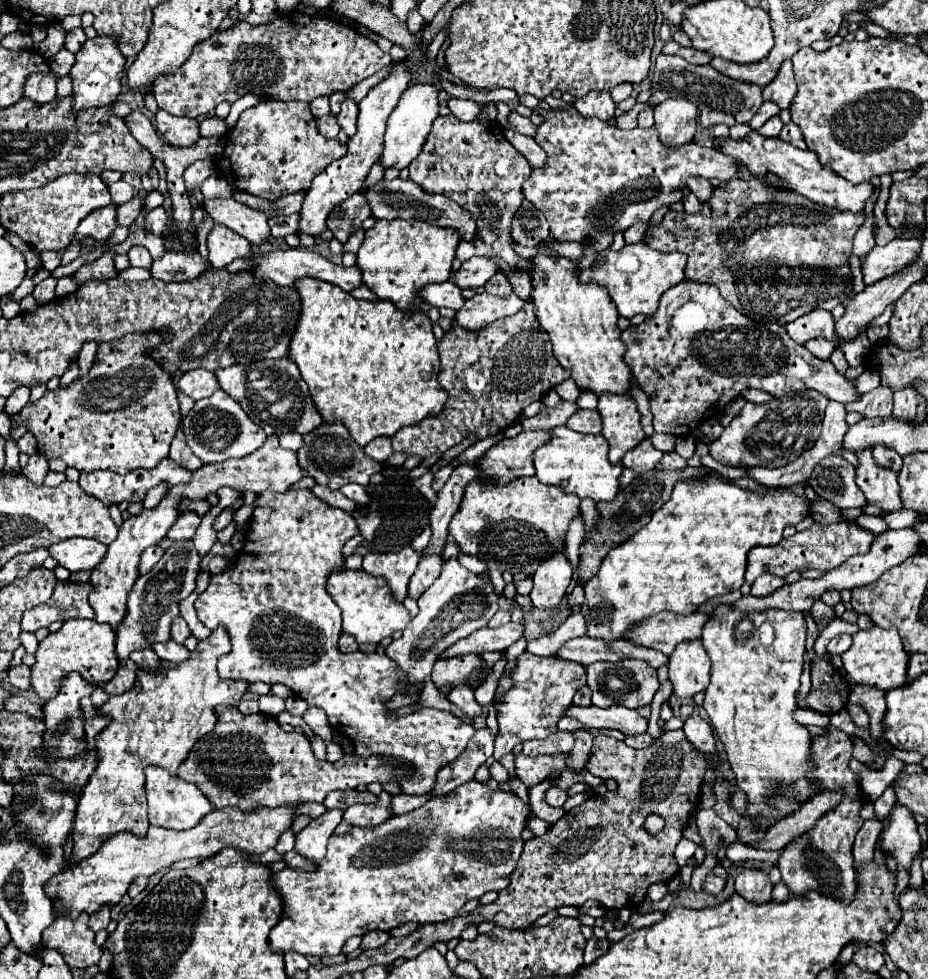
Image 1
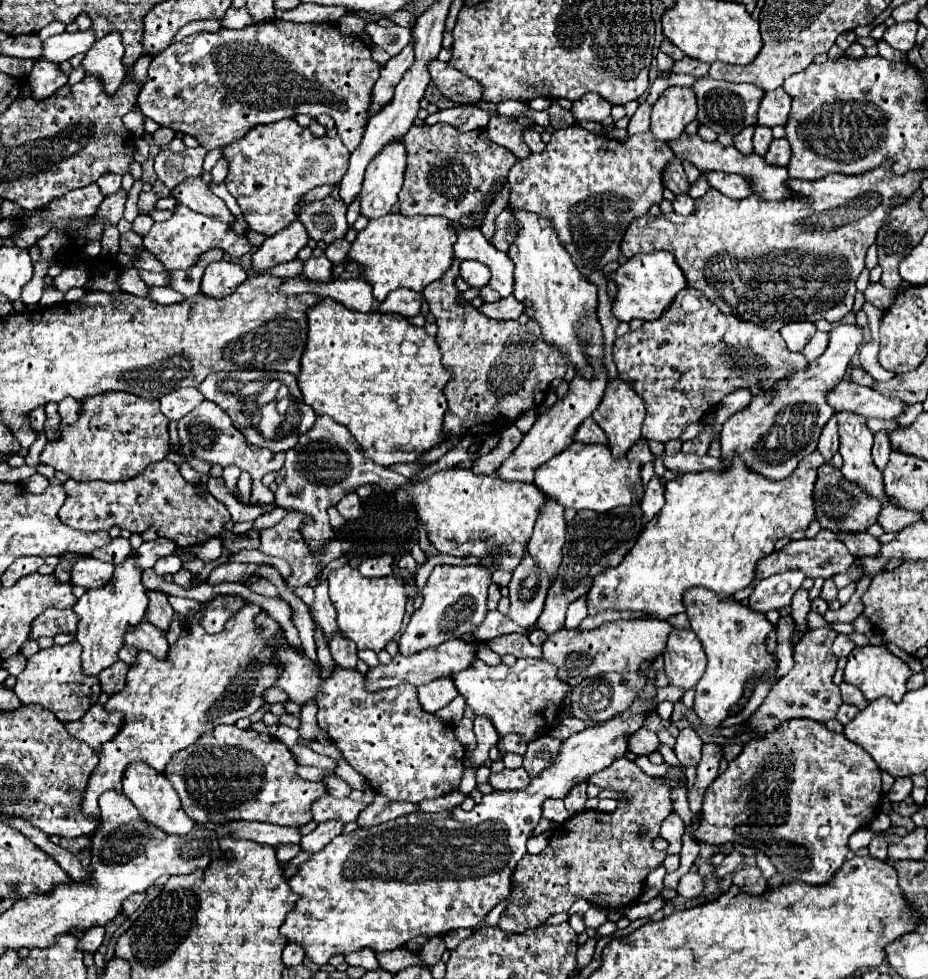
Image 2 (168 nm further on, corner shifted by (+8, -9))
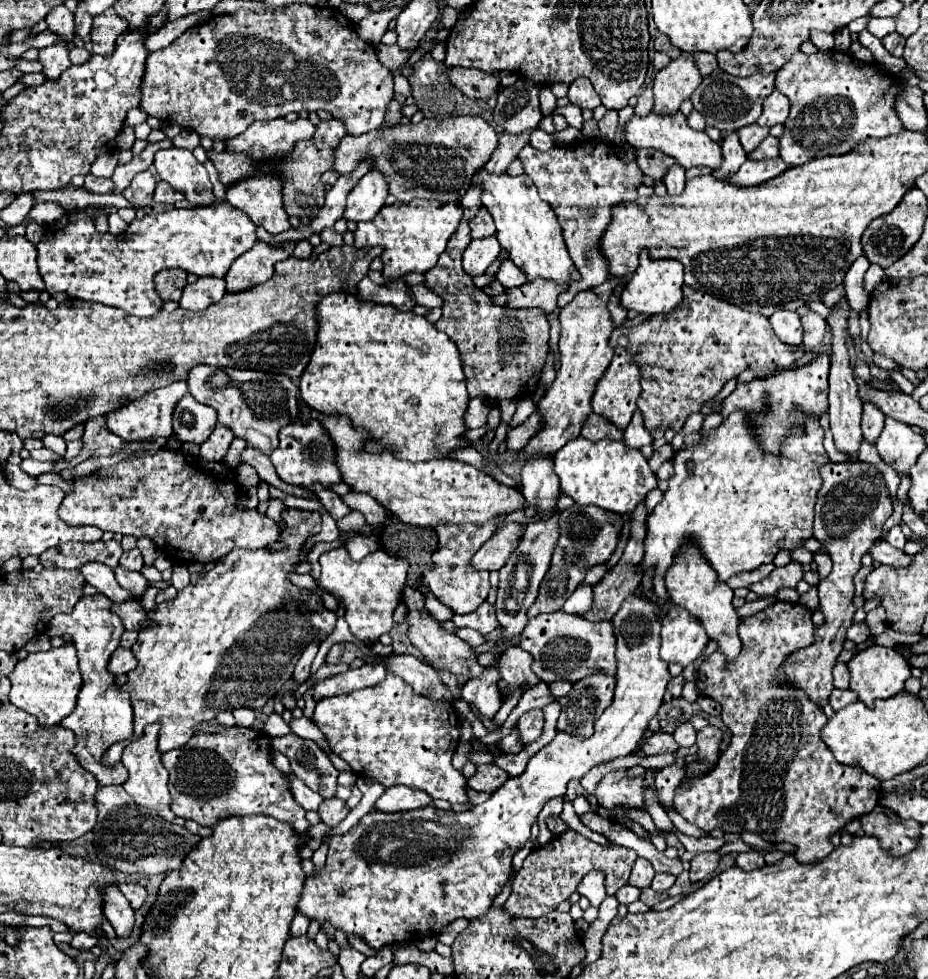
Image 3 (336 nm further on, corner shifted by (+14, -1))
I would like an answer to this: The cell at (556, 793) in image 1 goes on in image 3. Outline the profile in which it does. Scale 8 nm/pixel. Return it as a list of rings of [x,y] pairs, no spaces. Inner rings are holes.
[[[554,797],[554,799],[550,799],[550,801],[544,805],[544,809],[540,811],[538,823],[542,825],[548,817],[558,817],[560,813],[562,813],[562,797]]]

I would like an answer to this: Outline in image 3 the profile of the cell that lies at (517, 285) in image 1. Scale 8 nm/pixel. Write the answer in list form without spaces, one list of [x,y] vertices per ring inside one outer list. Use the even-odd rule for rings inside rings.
[[[506,259],[506,261],[502,263],[502,267],[498,269],[496,277],[498,277],[498,281],[500,281],[506,289],[520,287],[520,285],[524,285],[524,283],[528,281],[526,275],[524,275],[524,271],[520,271],[520,267],[516,267],[510,259]]]

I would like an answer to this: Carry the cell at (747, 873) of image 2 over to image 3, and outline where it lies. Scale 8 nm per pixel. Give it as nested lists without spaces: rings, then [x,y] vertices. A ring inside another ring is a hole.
[[[748,851],[748,853],[740,853],[736,857],[736,865],[742,867],[742,869],[758,869],[758,867],[764,867],[764,855],[760,851]]]

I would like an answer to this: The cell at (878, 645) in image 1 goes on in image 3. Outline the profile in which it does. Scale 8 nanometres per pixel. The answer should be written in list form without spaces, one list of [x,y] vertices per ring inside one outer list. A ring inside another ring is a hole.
[[[872,645],[868,649],[864,649],[862,653],[858,653],[854,659],[848,661],[848,671],[852,675],[850,679],[850,689],[858,695],[858,699],[864,705],[872,705],[876,699],[888,699],[894,697],[898,693],[904,691],[904,683],[906,679],[912,675],[910,667],[906,663],[906,659],[890,647],[882,647],[882,645]]]

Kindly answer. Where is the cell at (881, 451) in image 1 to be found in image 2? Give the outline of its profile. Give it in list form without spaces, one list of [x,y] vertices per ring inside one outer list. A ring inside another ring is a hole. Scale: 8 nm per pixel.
[[[878,431],[874,435],[874,447],[872,447],[872,459],[878,469],[884,469],[890,455],[890,443],[886,441],[886,431]]]

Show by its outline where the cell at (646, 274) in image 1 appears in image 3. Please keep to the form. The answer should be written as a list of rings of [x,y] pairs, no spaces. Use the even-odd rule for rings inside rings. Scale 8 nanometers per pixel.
[[[648,251],[640,253],[640,265],[624,285],[620,303],[624,309],[634,309],[636,313],[656,315],[670,313],[682,301],[682,285],[684,285],[684,267],[672,259],[654,261],[648,257]]]

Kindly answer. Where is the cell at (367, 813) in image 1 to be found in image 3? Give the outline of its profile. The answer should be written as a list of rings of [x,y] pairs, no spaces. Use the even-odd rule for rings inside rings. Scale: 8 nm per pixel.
[[[404,785],[388,787],[382,797],[376,801],[376,809],[384,813],[396,813],[396,811],[412,811],[430,805],[432,797],[426,795],[424,791],[410,789]]]

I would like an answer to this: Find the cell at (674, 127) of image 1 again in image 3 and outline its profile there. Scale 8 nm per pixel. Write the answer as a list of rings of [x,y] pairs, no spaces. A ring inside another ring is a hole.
[[[682,53],[678,59],[672,59],[654,77],[654,113],[676,113],[680,109],[680,103],[694,93],[700,81],[702,75],[698,73],[692,55]]]

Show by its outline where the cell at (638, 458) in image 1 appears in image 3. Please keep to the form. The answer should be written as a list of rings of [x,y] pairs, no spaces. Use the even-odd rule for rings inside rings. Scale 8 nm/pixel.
[[[640,409],[632,415],[632,421],[624,431],[624,443],[612,439],[588,441],[584,437],[568,441],[560,451],[554,453],[554,467],[562,493],[572,497],[578,505],[598,505],[618,515],[632,513],[636,505],[646,499],[646,493],[658,487],[656,475],[652,473],[646,457],[640,453],[640,447],[650,443],[652,435],[644,429]]]

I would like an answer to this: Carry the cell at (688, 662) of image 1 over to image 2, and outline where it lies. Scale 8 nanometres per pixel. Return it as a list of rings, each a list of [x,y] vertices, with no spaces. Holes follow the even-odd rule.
[[[674,627],[664,651],[664,671],[668,683],[688,691],[704,675],[704,667],[706,655],[698,637],[692,633],[692,629]]]

